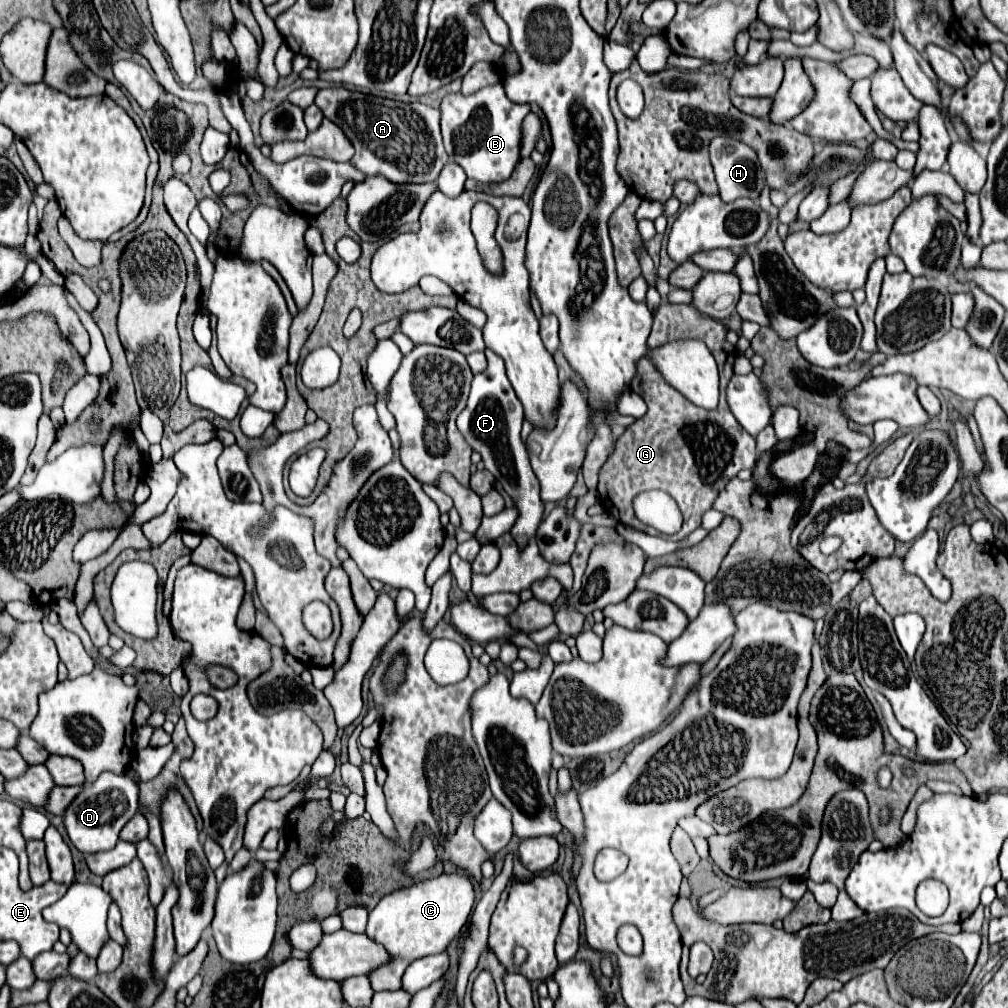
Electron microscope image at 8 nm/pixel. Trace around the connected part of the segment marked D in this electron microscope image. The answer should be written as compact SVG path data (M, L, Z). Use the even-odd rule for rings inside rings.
M101 773L95 783L83 783L77 797L71 801L71 805L63 813L65 831L71 839L71 843L81 853L97 853L113 849L113 845L119 841L121 827L137 813L137 793L139 785L127 775L115 775L115 773Z

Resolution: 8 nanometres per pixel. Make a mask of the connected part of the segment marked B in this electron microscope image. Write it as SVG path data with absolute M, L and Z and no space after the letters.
M487 85L471 95L463 93L449 93L441 99L441 135L451 161L461 165L467 177L481 181L481 183L499 183L513 173L513 165L519 161L519 145L521 145L521 123L523 117L529 113L527 105L517 105L507 99L503 85Z

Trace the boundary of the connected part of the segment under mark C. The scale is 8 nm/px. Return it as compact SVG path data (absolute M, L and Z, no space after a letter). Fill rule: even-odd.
M461 871L443 873L435 879L415 883L383 897L379 905L369 913L365 933L369 939L381 943L387 949L393 963L385 963L379 969L367 973L373 991L401 989L401 973L405 973L407 965L411 965L419 957L443 953L445 947L461 933L461 929L469 921L473 905L473 883Z

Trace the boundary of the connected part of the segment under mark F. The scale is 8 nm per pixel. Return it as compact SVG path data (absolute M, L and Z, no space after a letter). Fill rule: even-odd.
M485 349L485 357L487 357L487 367L485 371L473 375L469 401L467 407L457 417L457 427L465 437L465 441L471 445L471 449L481 455L485 469L493 477L499 477L503 489L511 495L515 507L519 509L519 519L513 525L511 535L519 545L525 545L539 527L543 515L543 501L539 501L537 477L529 465L529 455L521 439L523 405L517 399L513 387L509 385L501 357L497 357L497 353L493 353L491 349Z

